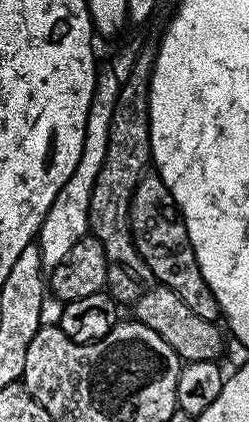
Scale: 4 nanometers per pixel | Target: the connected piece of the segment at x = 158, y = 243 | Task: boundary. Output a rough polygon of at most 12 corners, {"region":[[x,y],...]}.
{"region":[[143,175],[130,233],[155,281],[200,318],[217,321],[168,186]]}

